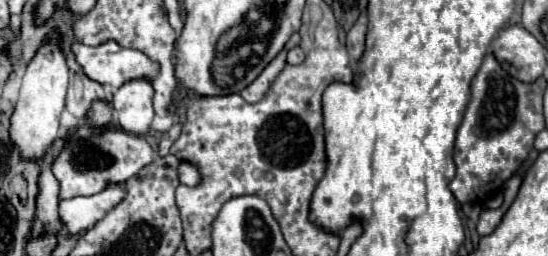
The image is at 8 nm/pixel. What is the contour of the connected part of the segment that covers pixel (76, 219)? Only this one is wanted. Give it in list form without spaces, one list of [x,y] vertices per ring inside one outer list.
[[[108,183],[106,189],[94,195],[78,195],[60,203],[60,217],[68,235],[82,233],[98,223],[110,209],[114,209],[126,197],[122,183]]]

